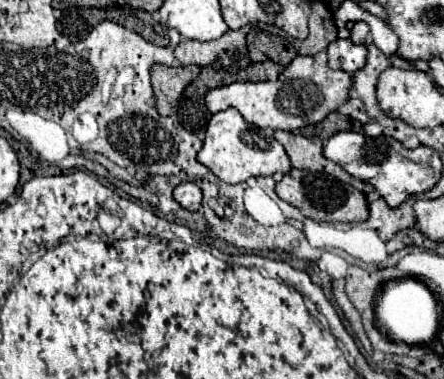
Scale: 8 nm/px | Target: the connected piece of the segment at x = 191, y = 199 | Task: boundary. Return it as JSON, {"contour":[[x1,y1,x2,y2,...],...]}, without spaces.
{"contour":[[187,181,187,183,179,183,173,191,173,199,187,211,197,211,201,207,201,189]]}

